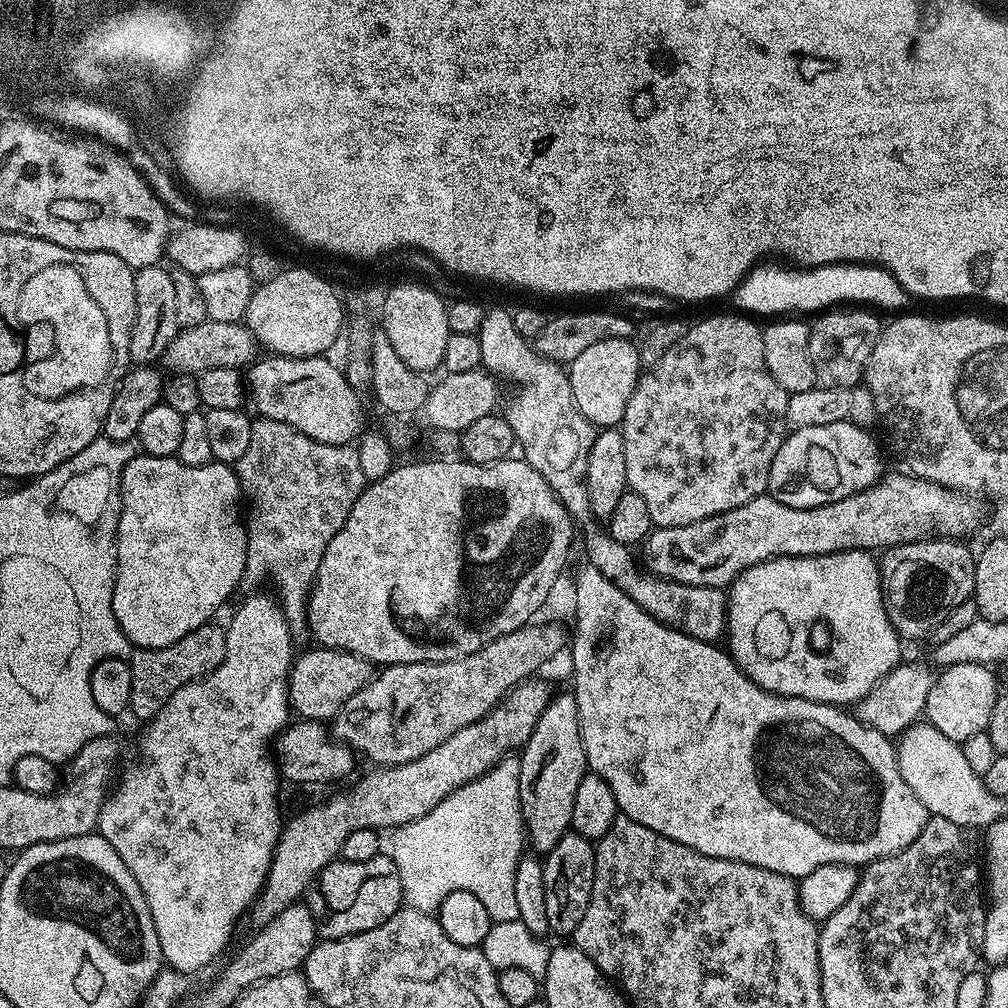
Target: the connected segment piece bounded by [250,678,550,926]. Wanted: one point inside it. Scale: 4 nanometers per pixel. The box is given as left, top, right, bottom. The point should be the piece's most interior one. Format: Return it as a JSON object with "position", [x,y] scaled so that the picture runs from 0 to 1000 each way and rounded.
{"position":[385,792]}

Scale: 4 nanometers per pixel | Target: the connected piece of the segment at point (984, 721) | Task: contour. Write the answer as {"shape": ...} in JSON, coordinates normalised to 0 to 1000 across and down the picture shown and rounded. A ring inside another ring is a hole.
{"shape":[[[947,659],[936,664],[927,681],[923,681],[923,688],[919,688],[916,713],[953,740],[958,732],[979,726],[982,708],[986,708],[986,696],[994,688],[993,684],[988,684],[988,671],[984,667],[979,659]]]}

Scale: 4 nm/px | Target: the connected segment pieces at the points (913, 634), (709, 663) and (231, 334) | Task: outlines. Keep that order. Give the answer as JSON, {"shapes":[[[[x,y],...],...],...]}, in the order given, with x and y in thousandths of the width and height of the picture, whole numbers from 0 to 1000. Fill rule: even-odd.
{"shapes":[[[[922,534],[876,545],[871,559],[873,562],[873,580],[877,586],[877,600],[881,606],[883,617],[889,622],[890,629],[898,636],[909,635],[912,631],[924,632],[930,619],[935,618],[950,601],[961,598],[966,585],[968,553],[965,545],[960,545],[956,540],[959,539],[952,536]]],[[[582,558],[576,560],[576,563],[571,567],[571,628],[568,631],[566,628],[565,635],[566,638],[567,635],[571,638],[567,643],[567,673],[571,676],[569,689],[573,696],[577,740],[583,753],[584,763],[590,770],[597,772],[601,776],[601,780],[605,780],[605,784],[609,784],[612,803],[618,809],[624,810],[629,815],[637,815],[637,819],[645,819],[645,823],[649,823],[669,835],[677,835],[677,839],[685,839],[685,843],[692,843],[692,847],[700,847],[704,851],[720,851],[721,853],[740,855],[744,859],[756,859],[760,863],[768,863],[772,867],[787,871],[796,871],[800,867],[804,867],[804,863],[812,863],[812,859],[819,857],[842,856],[846,859],[860,859],[867,853],[874,853],[880,849],[891,847],[896,841],[903,839],[903,835],[907,835],[913,830],[923,808],[919,804],[919,800],[915,800],[915,796],[911,796],[911,788],[907,788],[907,784],[899,782],[899,772],[895,772],[895,764],[891,760],[889,738],[882,731],[877,730],[863,720],[859,720],[848,708],[836,701],[827,698],[813,698],[800,692],[773,690],[767,687],[756,685],[726,656],[725,650],[717,642],[702,639],[692,633],[685,633],[685,629],[674,627],[671,623],[653,618],[645,609],[635,605],[633,597],[629,597],[629,593],[617,589],[617,585],[613,585],[613,581],[609,581],[609,577],[605,577],[605,573],[601,573],[601,569],[596,569],[588,560]]],[[[204,316],[196,323],[180,325],[179,330],[165,343],[161,361],[168,370],[181,373],[197,373],[204,367],[237,365],[249,362],[256,353],[256,342],[246,322],[239,319],[212,319]]]]}

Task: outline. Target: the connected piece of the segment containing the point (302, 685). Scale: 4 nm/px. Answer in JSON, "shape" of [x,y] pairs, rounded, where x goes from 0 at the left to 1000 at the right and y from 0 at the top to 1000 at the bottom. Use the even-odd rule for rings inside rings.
{"shape":[[[310,641],[307,647],[293,652],[286,668],[286,696],[289,705],[300,714],[325,716],[333,706],[359,681],[363,681],[371,670],[370,660],[350,647],[340,647],[334,643]]]}

